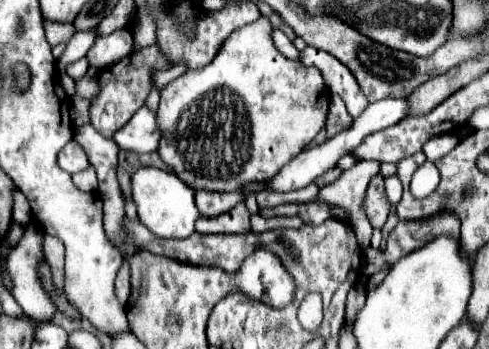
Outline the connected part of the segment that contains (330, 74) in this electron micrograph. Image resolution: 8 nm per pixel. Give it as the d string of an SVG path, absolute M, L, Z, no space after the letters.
M306 47L300 53L300 61L304 65L314 65L320 69L326 87L330 89L330 93L338 93L342 97L342 101L346 103L346 109L352 117L360 117L362 111L368 105L366 95L362 93L356 77L350 73L350 69L346 65L342 65L336 57L328 55L326 51L314 49L314 47Z

